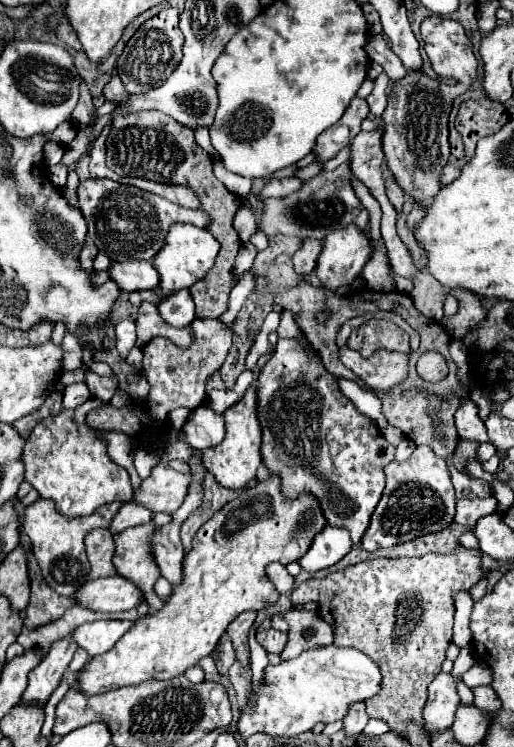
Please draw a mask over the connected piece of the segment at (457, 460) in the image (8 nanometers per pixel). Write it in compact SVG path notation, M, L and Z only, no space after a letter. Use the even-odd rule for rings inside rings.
M460 440L460 442L458 442L456 456L452 458L452 462L458 466L458 470L464 470L464 462L466 462L466 460L476 458L476 448L478 448L476 442L466 442L466 440Z

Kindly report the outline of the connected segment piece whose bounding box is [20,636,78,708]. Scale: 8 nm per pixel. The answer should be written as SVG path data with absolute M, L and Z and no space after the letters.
M70 636L56 640L54 646L46 652L44 660L28 674L28 686L20 698L20 704L26 706L46 706L52 692L58 688L68 664L78 646L70 642Z

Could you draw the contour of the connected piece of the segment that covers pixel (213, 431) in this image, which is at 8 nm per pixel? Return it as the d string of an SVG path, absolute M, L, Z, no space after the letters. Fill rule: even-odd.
M200 404L180 430L168 430L168 442L176 442L180 434L198 450L218 446L226 434L224 414L216 414L208 404Z

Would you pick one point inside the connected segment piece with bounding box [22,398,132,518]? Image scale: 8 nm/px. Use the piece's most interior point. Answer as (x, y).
(63, 460)

